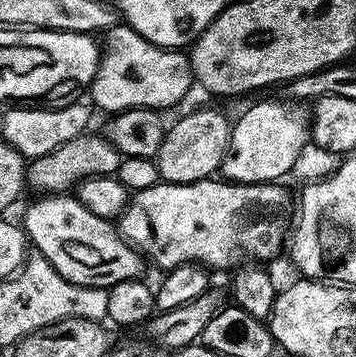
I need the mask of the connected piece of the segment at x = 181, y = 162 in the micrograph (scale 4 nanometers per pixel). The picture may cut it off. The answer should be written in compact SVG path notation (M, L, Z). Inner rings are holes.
M197 110L186 118L181 118L161 139L161 150L156 163L161 173L162 183L170 186L186 186L196 182L207 182L213 174L225 165L229 151L229 141L233 135L231 118L217 110Z

